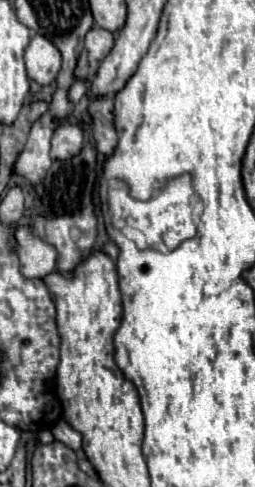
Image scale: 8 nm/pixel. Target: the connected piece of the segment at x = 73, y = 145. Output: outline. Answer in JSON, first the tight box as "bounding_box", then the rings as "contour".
{"bounding_box":[50,124,84,160],"contour":[[[60,124],[52,134],[50,156],[54,160],[68,160],[74,154],[78,154],[78,150],[82,150],[82,144],[84,132],[78,124]]]}

